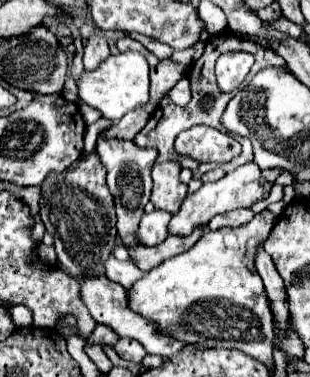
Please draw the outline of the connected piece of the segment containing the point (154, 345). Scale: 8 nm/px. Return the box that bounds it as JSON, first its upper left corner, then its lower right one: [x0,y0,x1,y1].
[80,276,186,358]

